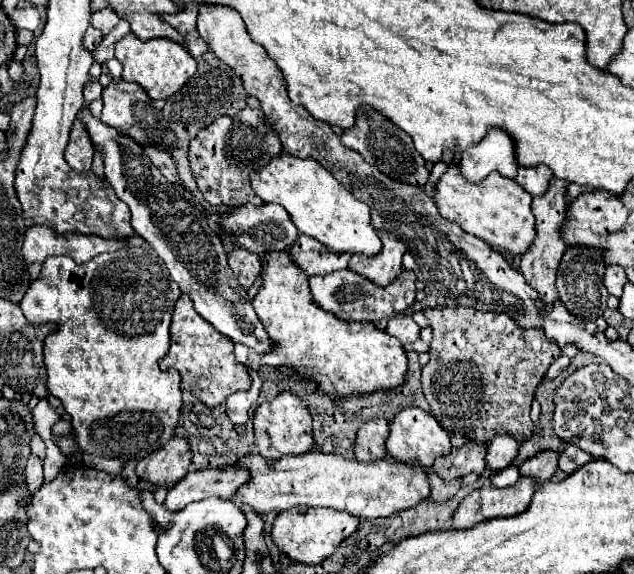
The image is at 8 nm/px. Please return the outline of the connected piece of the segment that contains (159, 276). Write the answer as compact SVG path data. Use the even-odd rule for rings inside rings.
M121 248L115 254L101 254L85 264L75 264L69 256L49 256L45 260L39 278L31 282L21 300L21 310L33 324L55 322L59 326L55 334L45 338L47 388L71 416L81 450L123 460L145 458L173 436L181 408L181 378L177 370L163 372L159 358L169 350L169 324L179 296L181 290L151 248ZM129 426L131 432L125 440L123 432Z

